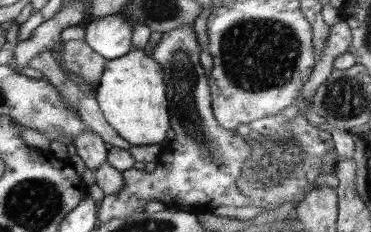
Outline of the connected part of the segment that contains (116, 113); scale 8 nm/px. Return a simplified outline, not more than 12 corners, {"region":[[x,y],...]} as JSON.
{"region":[[145,50],[107,60],[94,97],[131,145],[171,127],[164,72]]}

